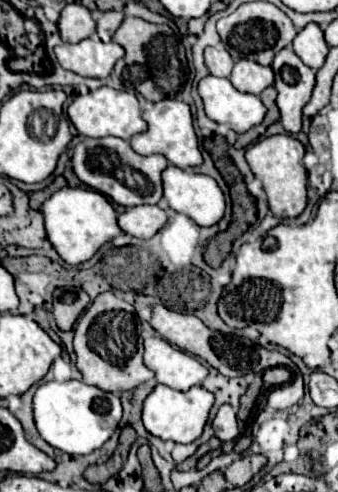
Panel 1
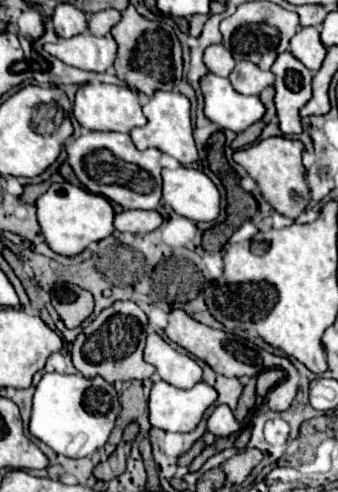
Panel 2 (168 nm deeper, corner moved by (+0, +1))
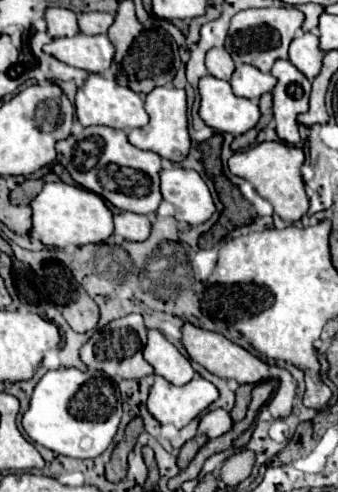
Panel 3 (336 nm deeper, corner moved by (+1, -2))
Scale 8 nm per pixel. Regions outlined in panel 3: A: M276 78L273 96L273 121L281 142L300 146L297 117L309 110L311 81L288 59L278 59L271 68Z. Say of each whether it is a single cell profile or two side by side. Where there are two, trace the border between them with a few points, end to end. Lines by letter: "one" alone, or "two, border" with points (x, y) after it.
A: one

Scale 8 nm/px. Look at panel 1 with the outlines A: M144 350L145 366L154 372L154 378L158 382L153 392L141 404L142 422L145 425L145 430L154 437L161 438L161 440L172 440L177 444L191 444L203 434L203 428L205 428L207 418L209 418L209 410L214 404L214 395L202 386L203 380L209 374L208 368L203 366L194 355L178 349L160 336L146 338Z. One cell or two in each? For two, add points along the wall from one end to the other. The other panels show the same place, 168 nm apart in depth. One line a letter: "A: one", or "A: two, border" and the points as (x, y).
A: two, border (158, 384), (164, 383), (181, 391), (189, 389), (193, 385), (201, 385)

